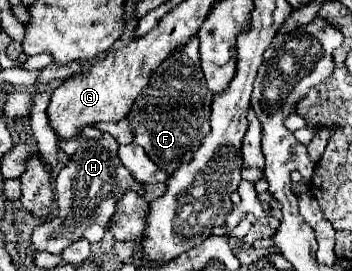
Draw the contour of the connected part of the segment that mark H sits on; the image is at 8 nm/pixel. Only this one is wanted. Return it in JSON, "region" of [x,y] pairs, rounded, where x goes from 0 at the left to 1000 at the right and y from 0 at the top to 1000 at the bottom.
{"region":[[[290,498],[284,513],[256,513],[239,520],[222,557],[205,572],[199,601],[165,638],[159,653],[159,793],[136,808],[108,808],[97,852],[91,852],[91,904],[108,926],[136,926],[136,934],[176,934],[188,911],[216,897],[222,882],[239,875],[239,852],[278,823],[278,830],[307,830],[318,793],[324,793],[324,756],[341,720],[352,720],[352,697],[375,683],[375,646],[364,646],[364,624],[347,616],[341,587],[330,587],[330,513],[318,498]]]}

